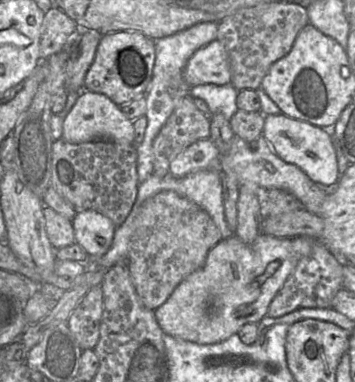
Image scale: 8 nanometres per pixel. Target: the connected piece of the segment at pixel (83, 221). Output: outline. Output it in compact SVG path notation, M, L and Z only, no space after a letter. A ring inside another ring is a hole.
M84 210L77 212L71 223L75 242L89 258L100 258L109 250L116 226L108 217L94 210Z

